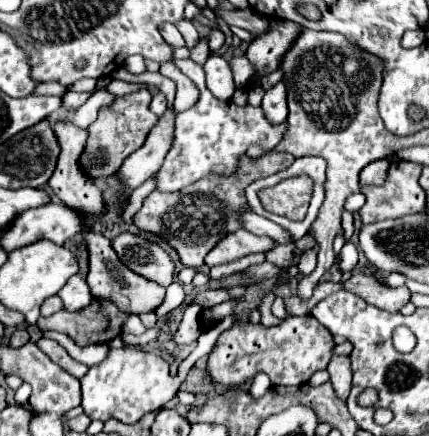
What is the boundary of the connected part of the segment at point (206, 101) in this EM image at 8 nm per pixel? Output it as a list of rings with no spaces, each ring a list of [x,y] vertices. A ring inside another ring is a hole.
[[[190,58],[176,62],[176,68],[198,86],[200,100],[196,106],[176,116],[176,136],[162,168],[158,170],[158,190],[182,190],[208,174],[234,176],[240,156],[244,156],[250,146],[260,146],[264,152],[270,152],[284,138],[288,124],[268,122],[260,106],[236,106],[232,100],[214,98],[214,94],[206,88],[202,66]]]

